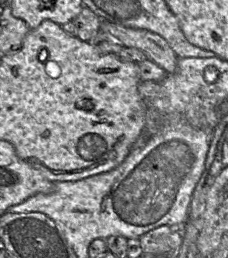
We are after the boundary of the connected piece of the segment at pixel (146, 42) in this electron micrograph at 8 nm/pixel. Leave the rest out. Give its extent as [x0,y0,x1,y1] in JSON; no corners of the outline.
[100,19,178,74]

